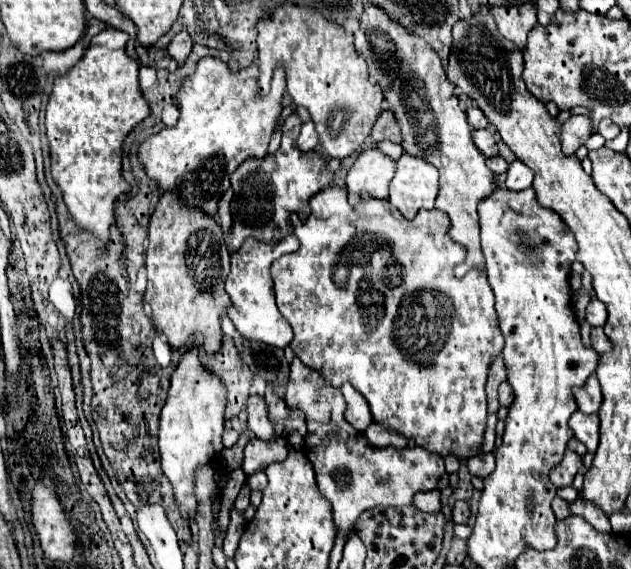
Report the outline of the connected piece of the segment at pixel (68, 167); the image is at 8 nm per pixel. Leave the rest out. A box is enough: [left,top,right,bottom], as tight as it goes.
[45,29,151,241]

